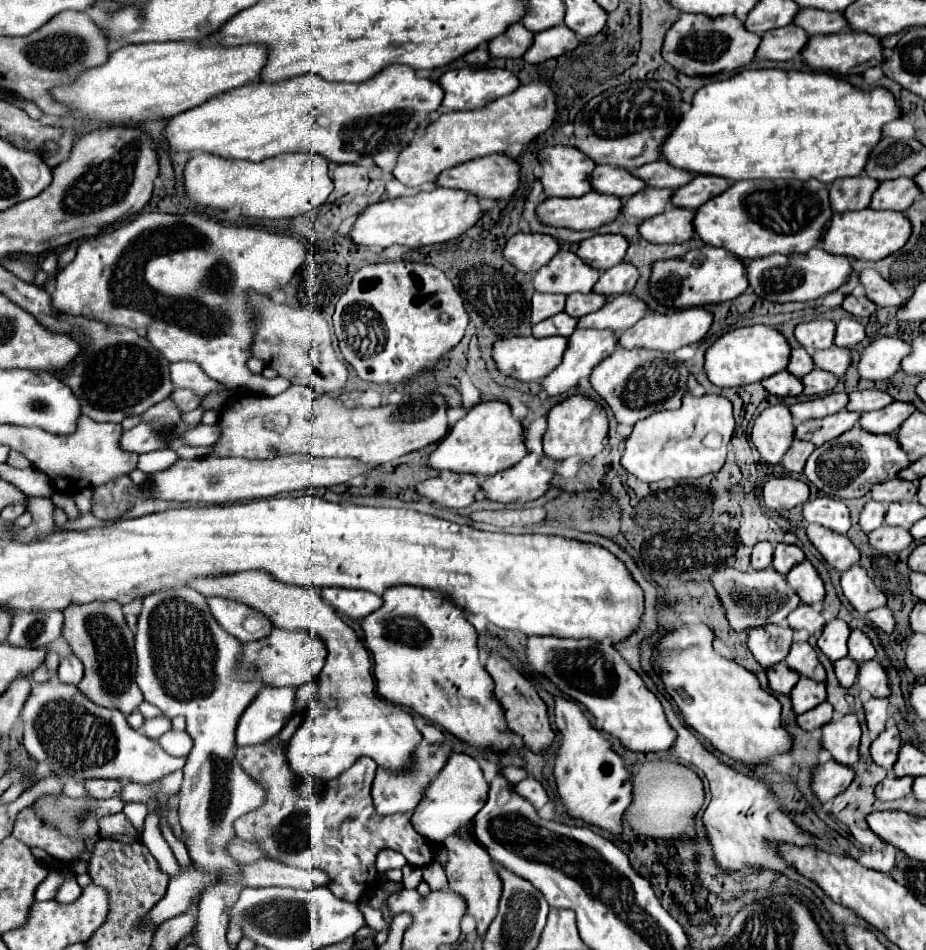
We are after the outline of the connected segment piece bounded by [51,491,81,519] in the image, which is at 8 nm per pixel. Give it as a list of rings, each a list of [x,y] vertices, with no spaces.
[[[57,491],[57,493],[51,495],[51,501],[53,501],[55,507],[63,509],[69,519],[79,519],[79,517],[81,517],[81,513],[77,511],[77,505],[75,505],[75,501],[73,501],[71,495],[65,495],[65,493],[59,493],[59,491]]]

